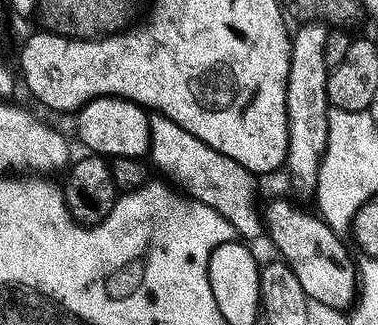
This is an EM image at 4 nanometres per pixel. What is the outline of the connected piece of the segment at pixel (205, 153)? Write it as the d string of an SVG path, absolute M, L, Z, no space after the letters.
M154 113L150 119L151 160L165 174L163 176L177 185L188 197L225 216L244 241L254 242L253 240L262 239L265 234L265 222L260 210L257 210L258 177L236 161L221 156L163 115Z

